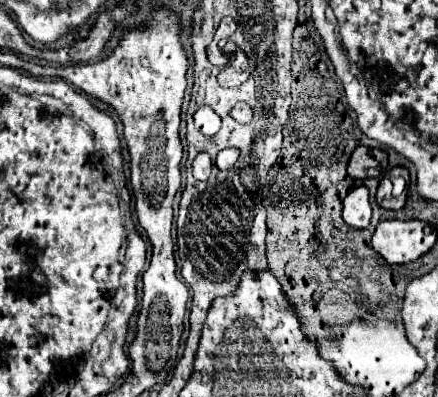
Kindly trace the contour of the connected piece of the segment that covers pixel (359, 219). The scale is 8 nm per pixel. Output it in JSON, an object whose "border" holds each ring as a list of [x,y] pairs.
{"border":[[[359,185],[343,199],[343,221],[355,229],[365,229],[371,219],[371,203],[367,187]]]}

